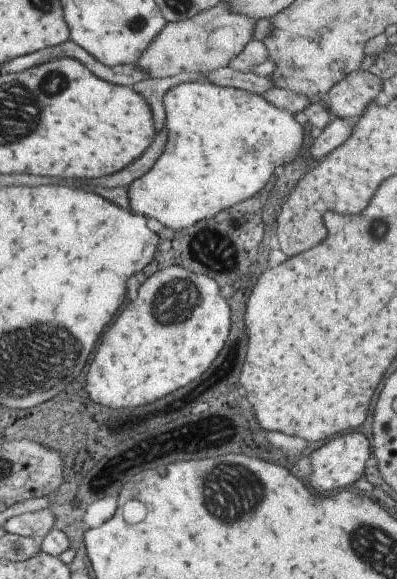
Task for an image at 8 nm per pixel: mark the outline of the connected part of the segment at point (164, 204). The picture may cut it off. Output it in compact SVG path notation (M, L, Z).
M202 80L186 81L169 88L162 97L162 104L167 134L164 146L154 164L126 188L130 210L158 220L164 228L188 228L198 220L206 220L220 210L254 196L272 176L276 166L298 156L302 126L294 121L294 115L268 104L260 95Z

